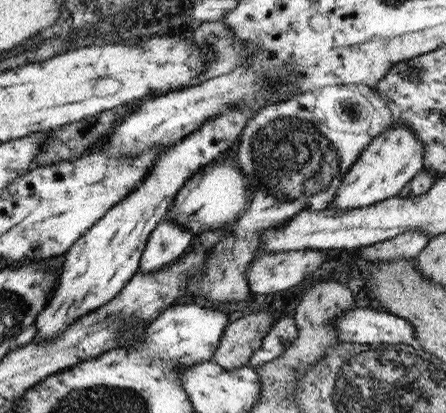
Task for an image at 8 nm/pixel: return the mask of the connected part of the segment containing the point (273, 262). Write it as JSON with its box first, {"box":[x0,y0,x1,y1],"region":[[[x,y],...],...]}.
{"box":[246,250,326,299],"region":[[[297,250],[262,254],[252,260],[246,272],[246,281],[251,293],[262,299],[268,294],[273,294],[283,289],[296,286],[306,275],[314,273],[326,259],[322,250]]]}

